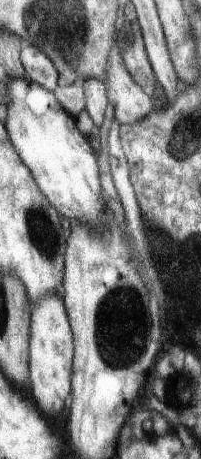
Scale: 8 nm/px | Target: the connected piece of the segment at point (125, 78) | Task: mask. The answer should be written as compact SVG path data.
M115 43L109 59L107 69L107 87L109 87L109 99L115 105L117 121L121 125L131 125L143 117L147 117L153 109L153 97L141 87L133 73L129 71L125 59L123 59L123 47Z

